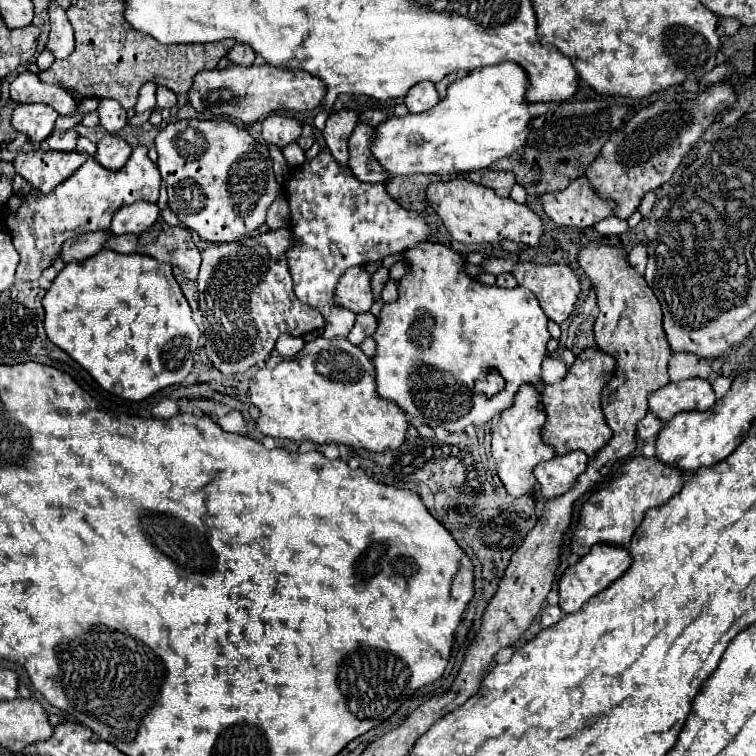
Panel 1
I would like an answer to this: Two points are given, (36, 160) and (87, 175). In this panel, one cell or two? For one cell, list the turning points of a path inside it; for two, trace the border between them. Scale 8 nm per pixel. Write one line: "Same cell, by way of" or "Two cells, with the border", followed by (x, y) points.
Two cells, with the border (32, 188), (46, 194), (50, 193), (57, 185), (71, 177), (90, 158)

